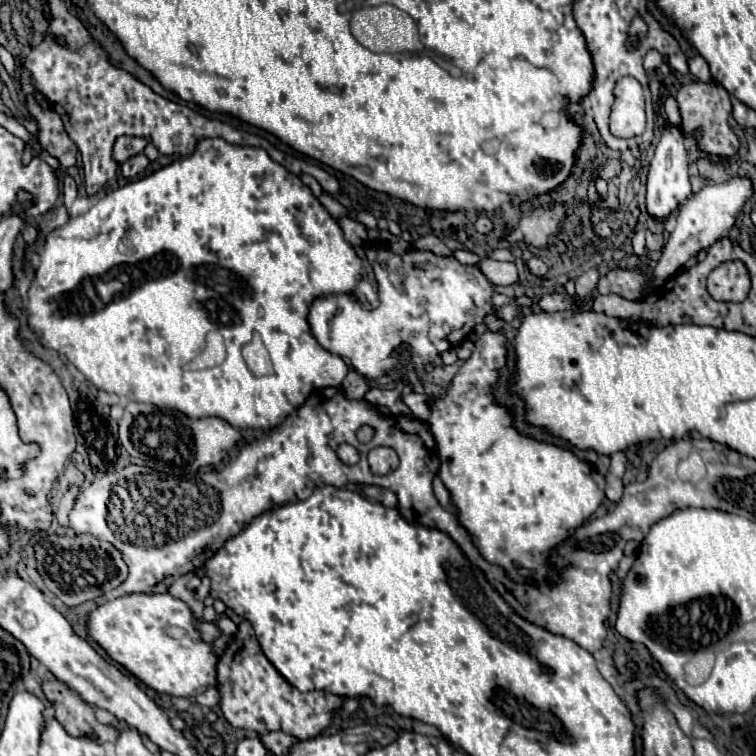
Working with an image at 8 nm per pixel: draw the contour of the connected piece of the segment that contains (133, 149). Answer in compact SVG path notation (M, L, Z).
M126 136L126 138L118 138L118 142L114 144L114 160L118 164L130 160L132 156L136 154L142 154L144 148L146 148L146 138L132 138L132 136Z

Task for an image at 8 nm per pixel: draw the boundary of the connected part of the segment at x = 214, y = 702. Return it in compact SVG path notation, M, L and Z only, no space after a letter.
M210 686L208 690L204 690L202 694L196 696L196 702L202 704L202 706L208 706L208 708L218 706L218 688L216 686Z

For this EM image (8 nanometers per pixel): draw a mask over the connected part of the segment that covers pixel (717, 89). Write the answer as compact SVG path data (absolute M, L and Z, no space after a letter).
M690 82L690 84L684 84L678 90L676 100L678 100L680 114L682 114L684 132L692 134L696 130L702 130L702 136L700 136L700 142L698 142L702 152L716 154L716 156L722 156L722 158L730 158L738 152L738 146L740 146L738 138L728 126L728 116L732 112L732 102L730 102L728 92L718 82L710 82L710 84Z

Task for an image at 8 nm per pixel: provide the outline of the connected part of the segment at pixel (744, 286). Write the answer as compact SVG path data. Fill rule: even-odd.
M724 262L708 276L708 292L714 300L742 302L748 296L750 278L740 262Z

